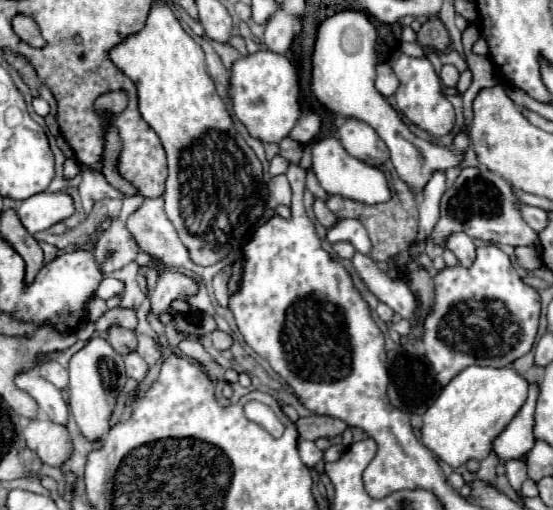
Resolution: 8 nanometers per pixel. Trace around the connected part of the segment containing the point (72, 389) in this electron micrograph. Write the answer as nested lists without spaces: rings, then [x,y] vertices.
[[[93,337],[79,353],[73,355],[69,365],[69,407],[81,429],[81,433],[91,441],[99,441],[111,429],[109,421],[117,403],[117,393],[125,387],[127,373],[125,363],[119,353],[101,337]]]

